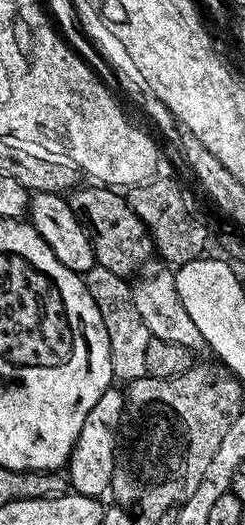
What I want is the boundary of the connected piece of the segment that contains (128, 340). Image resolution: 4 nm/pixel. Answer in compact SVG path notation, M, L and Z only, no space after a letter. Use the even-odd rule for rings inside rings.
M98 264L85 275L85 281L89 296L93 296L97 304L97 312L101 312L101 320L109 336L112 375L118 381L120 378L123 384L148 377L145 368L145 351L148 350L152 337L149 328L145 328L145 320L141 320L141 312L137 312L137 304L133 304L132 283L117 276L117 272L109 272L109 268L101 268Z

